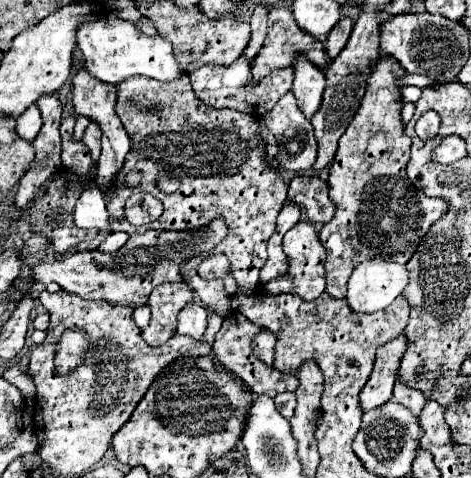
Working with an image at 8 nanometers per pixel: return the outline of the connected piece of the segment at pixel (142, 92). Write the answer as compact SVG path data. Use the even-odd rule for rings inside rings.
M183 74L173 82L159 82L147 76L133 76L117 88L117 114L131 138L131 150L117 176L117 188L107 200L111 230L123 230L127 234L141 234L147 230L193 230L201 228L211 218L225 218L229 224L227 238L209 252L225 254L231 262L231 276L239 284L239 292L245 296L255 294L259 284L259 270L267 260L267 240L275 230L275 220L285 204L287 184L267 164L267 148L259 134L259 122L251 114L239 110L217 110L205 104L189 104L189 76ZM147 98L149 104L161 102L159 112L143 112L133 108L129 100ZM137 170L141 172L139 186L127 186L125 176ZM159 176L175 176L179 188L173 194L159 190ZM199 178L211 178L213 182L197 182ZM131 192L149 192L159 198L165 212L159 216L159 224L133 226L123 214L125 200Z

